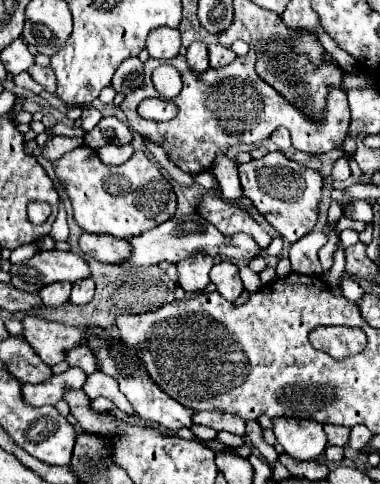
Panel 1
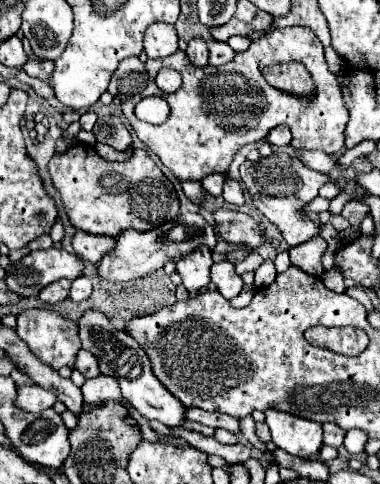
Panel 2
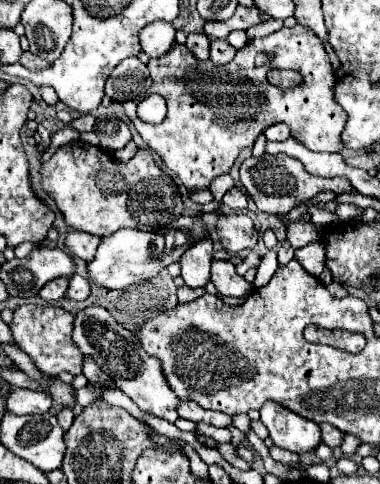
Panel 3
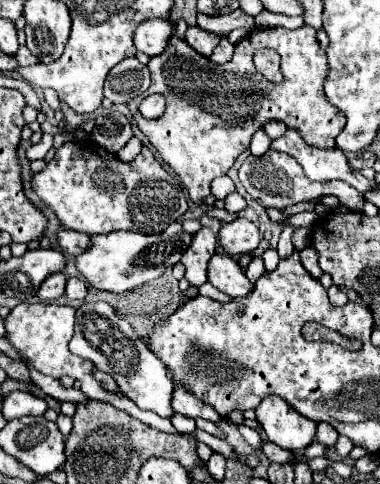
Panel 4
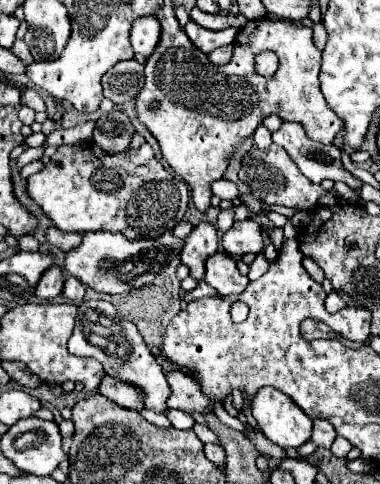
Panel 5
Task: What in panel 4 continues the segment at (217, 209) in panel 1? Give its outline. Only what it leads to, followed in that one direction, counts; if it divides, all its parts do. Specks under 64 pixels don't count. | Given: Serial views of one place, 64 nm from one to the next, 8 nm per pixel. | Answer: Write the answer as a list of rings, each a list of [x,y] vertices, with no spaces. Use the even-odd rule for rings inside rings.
[[[236,218],[234,222],[224,224],[220,228],[218,240],[228,256],[238,258],[242,254],[252,254],[258,248],[260,234],[256,224],[252,224],[246,218]]]

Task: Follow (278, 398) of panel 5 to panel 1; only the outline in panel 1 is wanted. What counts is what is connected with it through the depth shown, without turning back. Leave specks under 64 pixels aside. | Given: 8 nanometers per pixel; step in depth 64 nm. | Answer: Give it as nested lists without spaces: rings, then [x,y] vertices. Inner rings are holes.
[[[274,420],[274,434],[284,452],[296,460],[316,460],[328,448],[324,428],[316,420]]]

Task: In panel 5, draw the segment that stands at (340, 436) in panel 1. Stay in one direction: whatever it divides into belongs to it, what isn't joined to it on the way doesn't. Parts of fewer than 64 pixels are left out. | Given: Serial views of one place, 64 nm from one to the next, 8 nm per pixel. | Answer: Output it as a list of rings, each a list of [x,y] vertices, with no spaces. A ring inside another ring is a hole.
[[[314,420],[314,430],[312,430],[312,440],[320,446],[320,448],[330,448],[332,442],[336,438],[334,428],[326,422],[326,420]]]

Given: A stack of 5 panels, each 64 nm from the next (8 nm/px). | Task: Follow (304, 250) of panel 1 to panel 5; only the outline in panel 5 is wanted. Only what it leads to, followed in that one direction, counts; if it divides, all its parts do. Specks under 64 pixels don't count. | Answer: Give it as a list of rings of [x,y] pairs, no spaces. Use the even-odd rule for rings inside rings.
[[[306,256],[304,260],[302,260],[302,264],[304,264],[304,268],[306,268],[306,272],[316,280],[316,282],[322,282],[324,280],[324,272],[318,268],[318,264],[310,258],[310,256]]]

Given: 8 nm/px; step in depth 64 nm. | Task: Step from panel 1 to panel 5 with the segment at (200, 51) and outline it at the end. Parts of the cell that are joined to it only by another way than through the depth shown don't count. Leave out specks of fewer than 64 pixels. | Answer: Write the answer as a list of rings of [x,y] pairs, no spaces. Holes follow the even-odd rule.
[[[188,20],[186,28],[184,28],[186,36],[192,40],[192,44],[202,50],[204,54],[210,54],[214,48],[220,48],[224,44],[234,42],[238,30],[236,28],[228,28],[228,30],[220,30],[220,32],[212,32],[212,30],[204,30],[200,28],[196,22]]]

